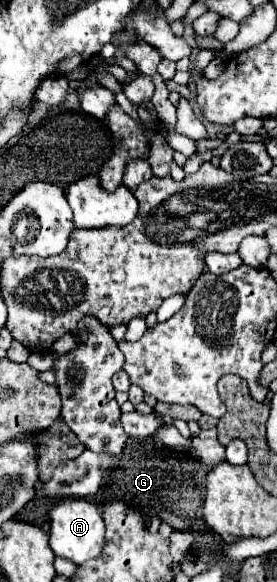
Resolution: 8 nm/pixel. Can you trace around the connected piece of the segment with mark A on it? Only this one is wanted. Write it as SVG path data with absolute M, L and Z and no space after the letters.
M68 499L58 503L50 511L50 547L58 557L70 559L76 565L82 565L88 559L96 559L102 555L104 547L104 519L96 505L82 499Z

